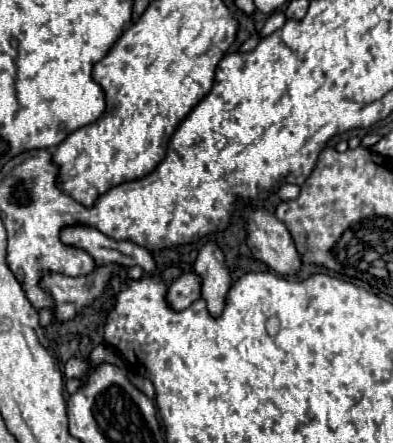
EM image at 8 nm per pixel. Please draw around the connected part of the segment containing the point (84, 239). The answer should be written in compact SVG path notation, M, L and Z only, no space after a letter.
M70 225L60 231L60 239L68 247L84 249L92 255L94 263L98 267L120 263L126 267L140 265L144 273L154 273L156 263L148 249L132 243L132 241L116 241L102 231L88 227L88 225Z

